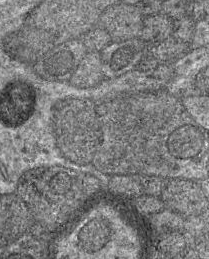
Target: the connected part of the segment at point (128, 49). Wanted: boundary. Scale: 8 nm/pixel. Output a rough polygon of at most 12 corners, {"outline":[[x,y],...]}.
{"outline":[[141,38],[109,43],[100,52],[104,78],[136,69]]}

